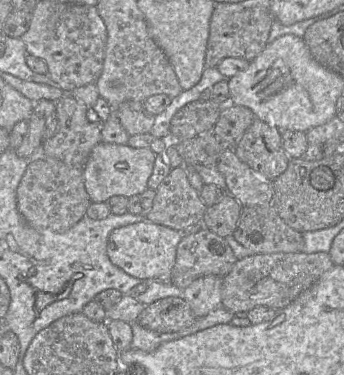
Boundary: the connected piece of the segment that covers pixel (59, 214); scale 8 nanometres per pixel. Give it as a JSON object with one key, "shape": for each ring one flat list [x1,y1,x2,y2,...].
{"shape":[[35,156,17,188,17,207,27,223,38,230,62,233,73,227,92,203,85,189,83,165,69,166,46,156]]}

